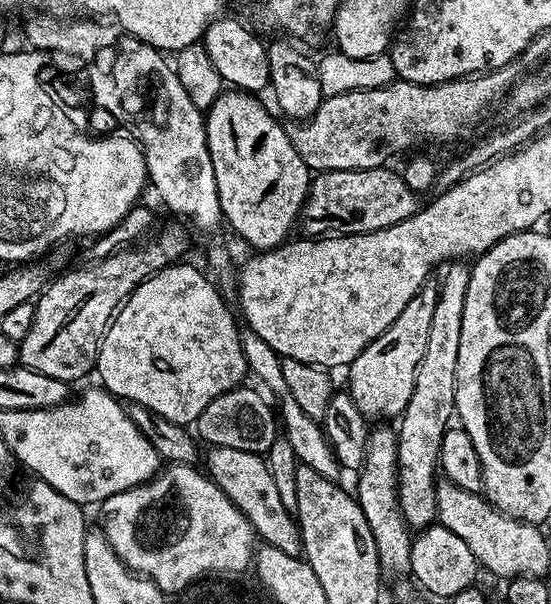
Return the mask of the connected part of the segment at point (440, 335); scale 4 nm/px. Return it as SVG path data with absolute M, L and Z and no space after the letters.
M450 261L438 283L436 310L428 328L428 346L416 369L416 385L408 405L396 423L398 436L398 504L412 529L429 527L438 514L436 478L440 468L438 450L447 427L451 426L456 401L456 361L460 353L460 329L464 326L464 297L468 293L471 264Z

